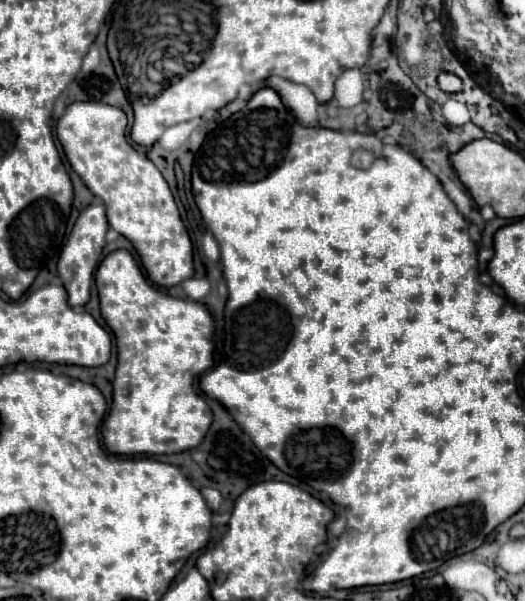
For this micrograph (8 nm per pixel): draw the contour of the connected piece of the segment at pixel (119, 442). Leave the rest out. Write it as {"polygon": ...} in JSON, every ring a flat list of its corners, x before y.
{"polygon":[[125,249,111,251,101,261,101,265,97,267,97,273,95,273,95,287,97,287,97,295,99,295,101,317,105,319,109,329,115,333,115,343,117,343,117,371,115,371,115,379,113,379,113,403,111,403,111,409,109,409,103,425,101,425,101,435,103,435,105,447,109,449,109,453,115,453,115,455,141,455,141,453,163,455,163,453,179,453,179,451,187,451,187,449,197,447,201,443,203,435,207,433,211,421,213,421,211,409,209,409,209,405,205,403,205,399,201,397,201,393,197,391,197,385,195,385,197,377,203,375,213,365,213,341,211,341,211,337,213,337,213,319,211,319,207,307,197,303,197,301,189,301,187,298,173,297,151,284,149,285,148,279,145,279,141,269,137,267,133,255]]}

